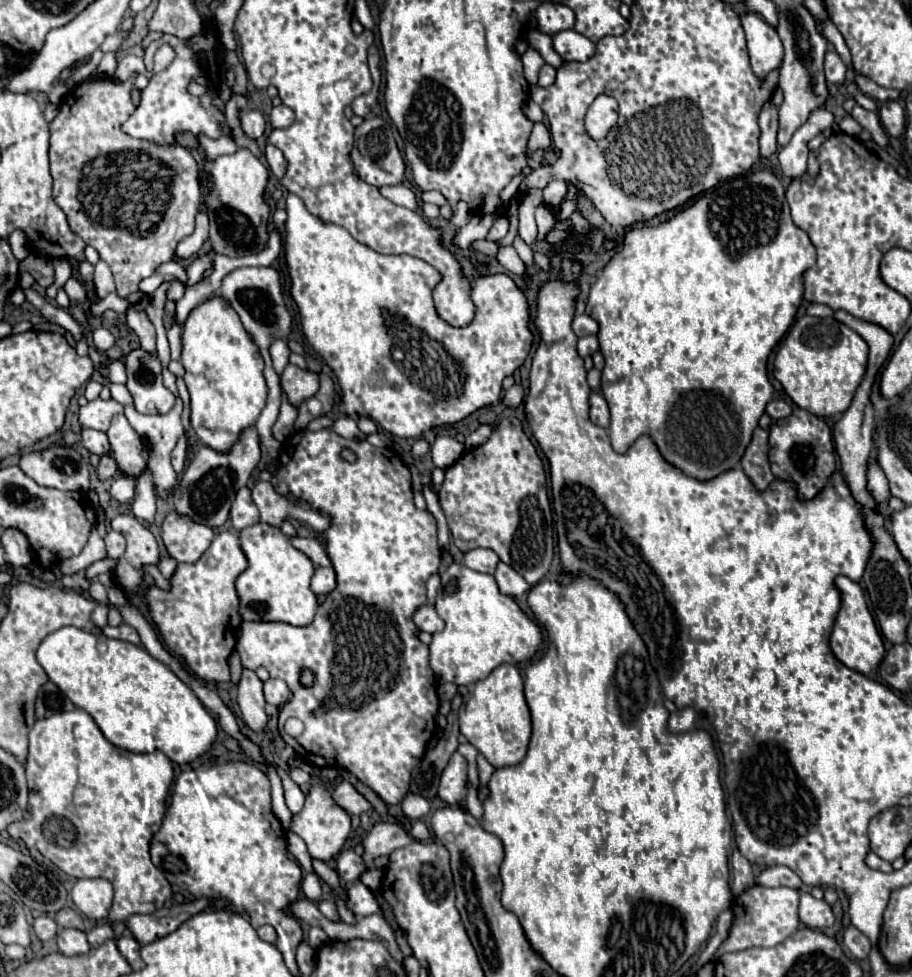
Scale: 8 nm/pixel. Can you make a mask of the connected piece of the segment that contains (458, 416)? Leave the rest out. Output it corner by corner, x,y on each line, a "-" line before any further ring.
290,193
290,197
286,197
286,261
288,261
288,271
290,271
290,279
292,279
292,297
298,303
300,309
300,319
302,319
302,329
304,335
308,339
308,343
314,347
314,351
318,351
318,355
328,363
328,367
332,369
332,373
338,379
340,391
342,391
342,401
340,401
340,413
344,415
368,415
370,419
374,419
376,423
380,423
386,431
390,431
396,437
420,437
424,431
430,431
432,427
440,427
440,425
454,425
462,419
466,419
468,415
472,415
476,409
486,407
486,405
494,405
500,401
500,391
502,391
502,379
512,375
528,357
532,343
534,343
534,335
530,331
530,305
528,299
524,295
522,289
518,289
518,285
506,275
506,273
496,273
496,275
482,275
476,279
470,279
470,299
476,305
476,313
470,325
466,327
454,327
450,323
446,323
436,307
434,307
434,299
432,299
432,291
436,289
436,285
442,281
442,275
436,267
428,265
426,261
418,259
418,257
410,257
410,255
380,255
376,251
372,251
370,247
358,243
344,227
332,225
332,223
324,223
318,217
312,217
302,199
294,193

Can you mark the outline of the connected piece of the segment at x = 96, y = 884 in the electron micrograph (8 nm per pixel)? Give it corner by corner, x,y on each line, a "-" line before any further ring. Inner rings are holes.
78,879
70,893
76,909
88,919
106,919
112,907
112,885
106,879

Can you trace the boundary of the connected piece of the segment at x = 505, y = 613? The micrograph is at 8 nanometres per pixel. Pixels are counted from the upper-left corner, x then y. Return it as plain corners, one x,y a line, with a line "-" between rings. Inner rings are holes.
452,563
442,573
436,613
446,623
444,631
434,633
430,643
430,667
440,681
472,685
486,679
502,663
518,665
530,661
544,647
540,625
518,607
514,597
504,595
492,575
478,573
460,563

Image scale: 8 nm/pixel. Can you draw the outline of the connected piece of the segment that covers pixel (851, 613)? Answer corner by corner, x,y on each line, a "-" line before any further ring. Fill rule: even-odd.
838,575
834,583
842,595
842,605
840,605
840,611
838,611
838,617
834,623
834,631
830,637
830,649
838,657
838,661
842,661
846,667
850,667
862,675
870,675
878,667
878,663
884,655
882,637
874,625
870,611
866,609
866,601
864,601
864,593
862,593
860,585
844,575

